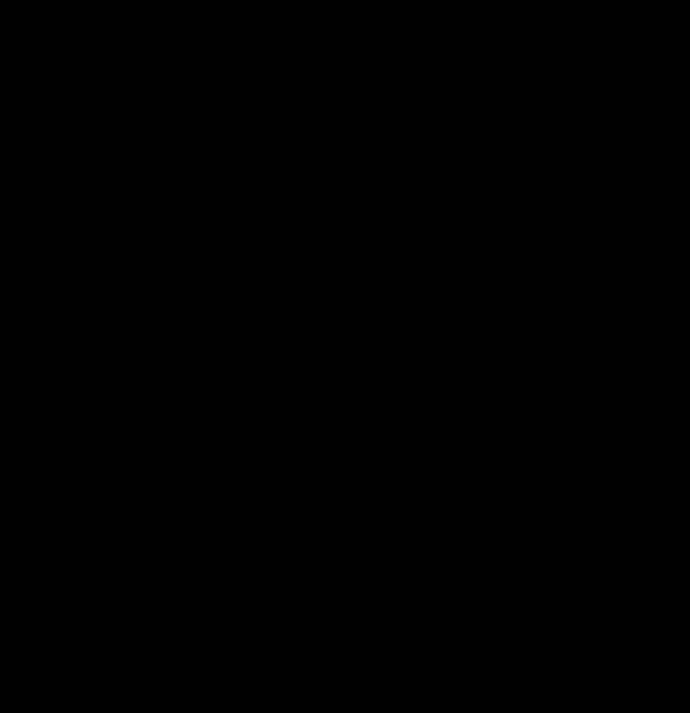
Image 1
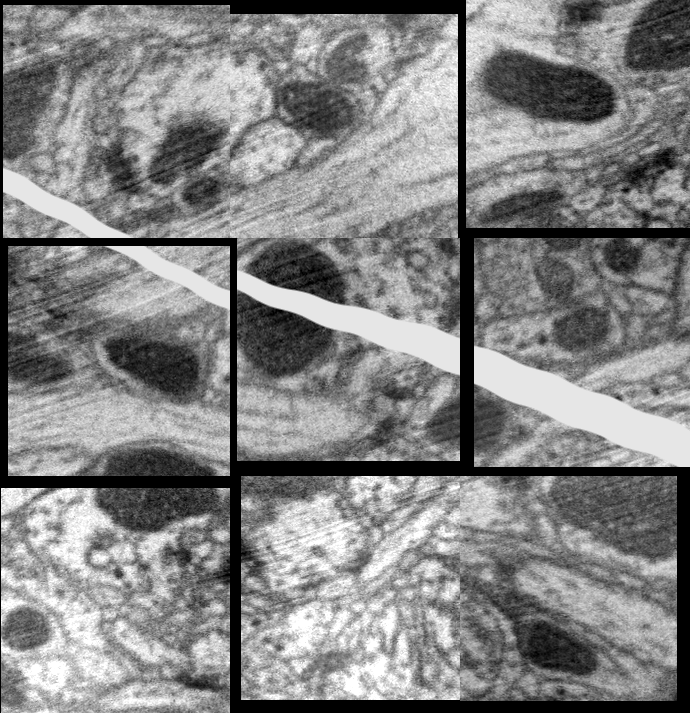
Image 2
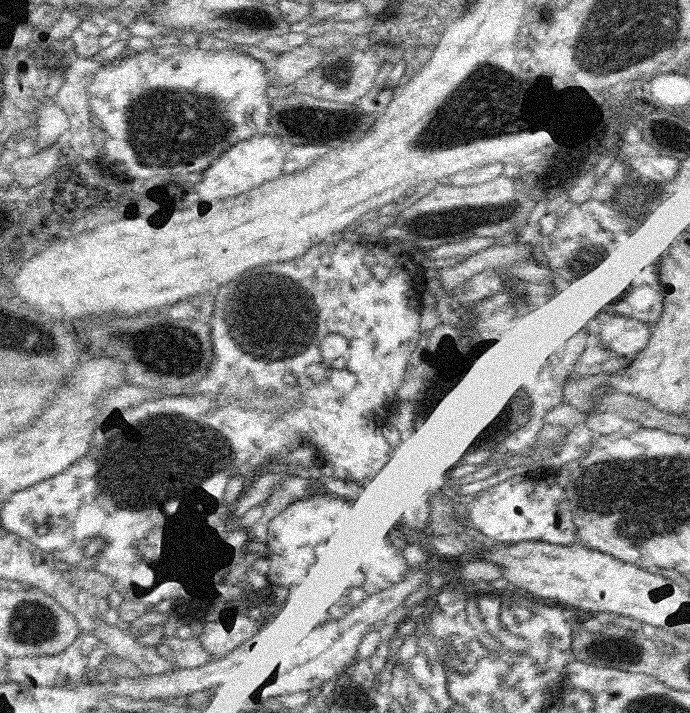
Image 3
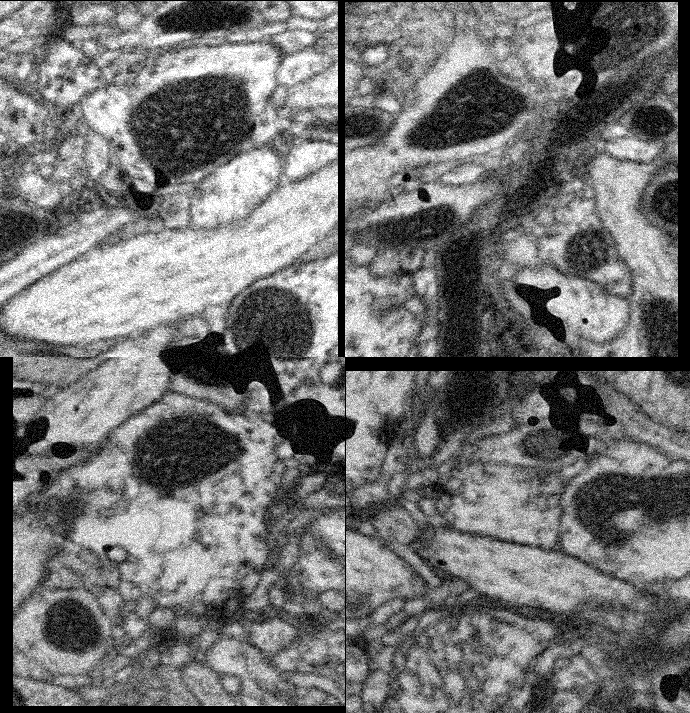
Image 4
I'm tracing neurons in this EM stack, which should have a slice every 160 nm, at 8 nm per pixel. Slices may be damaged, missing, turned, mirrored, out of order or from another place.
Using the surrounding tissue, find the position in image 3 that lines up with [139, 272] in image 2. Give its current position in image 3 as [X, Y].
[114, 247]

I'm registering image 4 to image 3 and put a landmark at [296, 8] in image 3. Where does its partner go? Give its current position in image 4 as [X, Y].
[295, 6]

